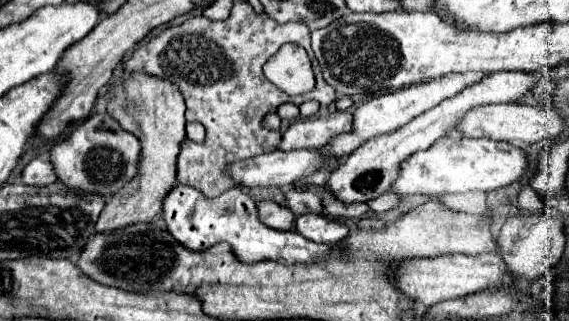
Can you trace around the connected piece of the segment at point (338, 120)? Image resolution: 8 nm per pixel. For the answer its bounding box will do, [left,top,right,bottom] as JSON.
[277,111,353,151]

